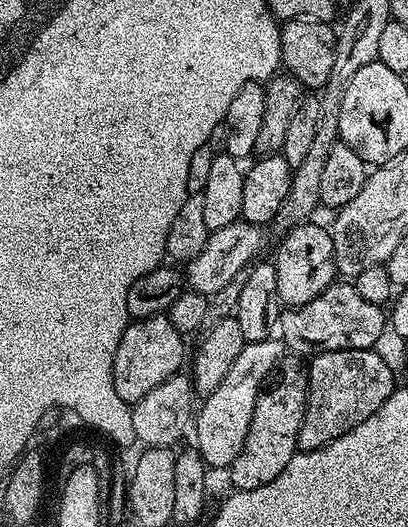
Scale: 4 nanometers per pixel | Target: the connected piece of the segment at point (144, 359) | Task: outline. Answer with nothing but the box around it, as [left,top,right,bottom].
[114,315,186,406]

